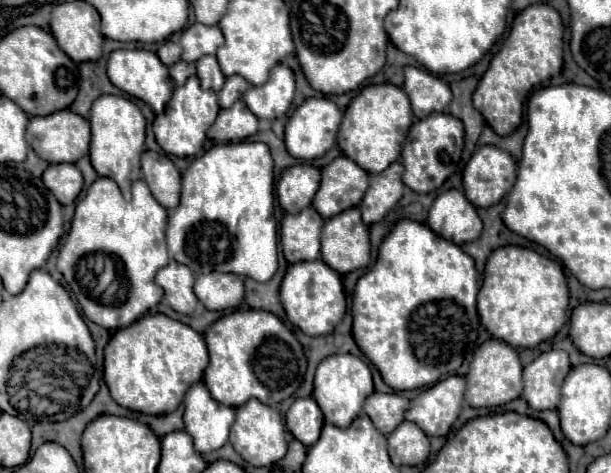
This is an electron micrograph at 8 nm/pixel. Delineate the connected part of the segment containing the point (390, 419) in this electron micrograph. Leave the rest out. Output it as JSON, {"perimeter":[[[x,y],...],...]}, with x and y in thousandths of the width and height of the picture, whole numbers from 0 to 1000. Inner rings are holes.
{"perimeter":[[[610,829],[594,858],[601,879],[610,888],[614,905],[630,922],[640,918],[660,892],[660,875],[666,863],[669,863],[666,841],[653,833],[627,833],[627,829]]]}

